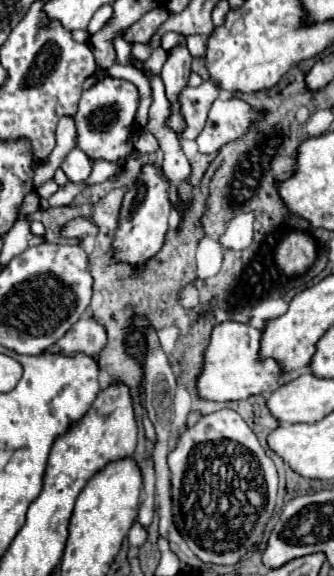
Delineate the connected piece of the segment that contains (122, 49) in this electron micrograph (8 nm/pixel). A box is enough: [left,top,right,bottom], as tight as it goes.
[112,36,142,66]

